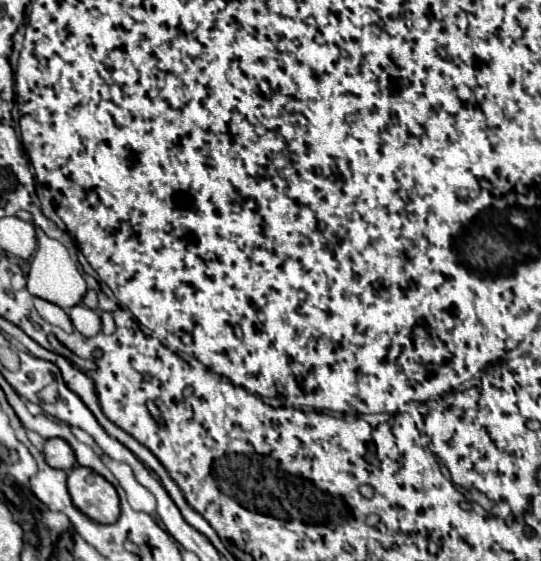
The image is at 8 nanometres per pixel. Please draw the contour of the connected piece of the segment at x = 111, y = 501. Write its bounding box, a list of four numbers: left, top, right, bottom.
[68,466,120,524]

